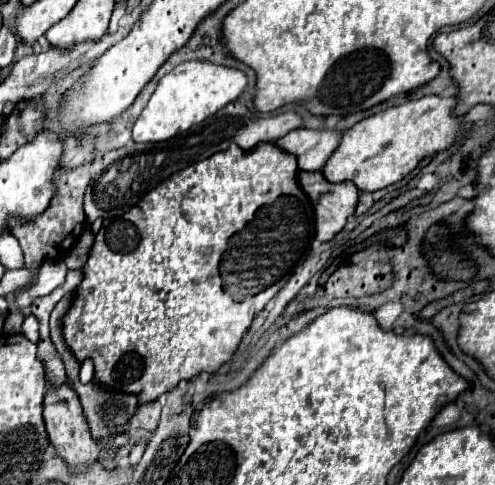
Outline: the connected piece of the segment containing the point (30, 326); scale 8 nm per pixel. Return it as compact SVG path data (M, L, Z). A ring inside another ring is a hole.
M28 316L22 324L22 334L32 340L32 342L38 342L38 320L34 316Z

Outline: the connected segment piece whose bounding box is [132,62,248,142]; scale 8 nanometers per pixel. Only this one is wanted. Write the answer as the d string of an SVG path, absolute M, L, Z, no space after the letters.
M182 62L158 82L156 92L134 122L134 142L162 142L174 138L180 132L186 132L190 126L200 124L226 104L234 102L244 92L246 82L246 76L234 68L212 62Z

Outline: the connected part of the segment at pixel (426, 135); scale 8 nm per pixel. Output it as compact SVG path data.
M424 96L364 118L342 134L338 150L322 168L324 178L332 184L352 182L360 192L376 192L402 180L424 156L446 150L454 142L460 128L460 118L452 116L454 102L456 98Z

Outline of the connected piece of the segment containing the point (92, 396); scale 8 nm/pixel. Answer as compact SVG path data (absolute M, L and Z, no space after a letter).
M70 294L62 298L62 302L58 302L56 310L52 312L50 316L50 330L52 330L52 342L58 350L58 354L62 356L64 360L64 366L66 366L66 374L68 374L68 382L70 386L78 392L78 398L82 402L82 408L84 408L84 414L86 414L86 420L90 424L90 432L96 440L100 440L102 444L108 444L114 436L122 434L124 432L124 426L126 422L132 418L132 414L136 412L138 404L136 404L136 396L130 396L130 394L120 394L120 392L110 392L110 390L104 390L104 388L98 388L94 382L90 384L80 384L78 380L78 362L74 362L76 358L72 358L70 350L66 350L66 344L64 344L64 338L62 338L62 332L60 332L60 324L62 324L62 316L66 314L68 306L70 306Z

